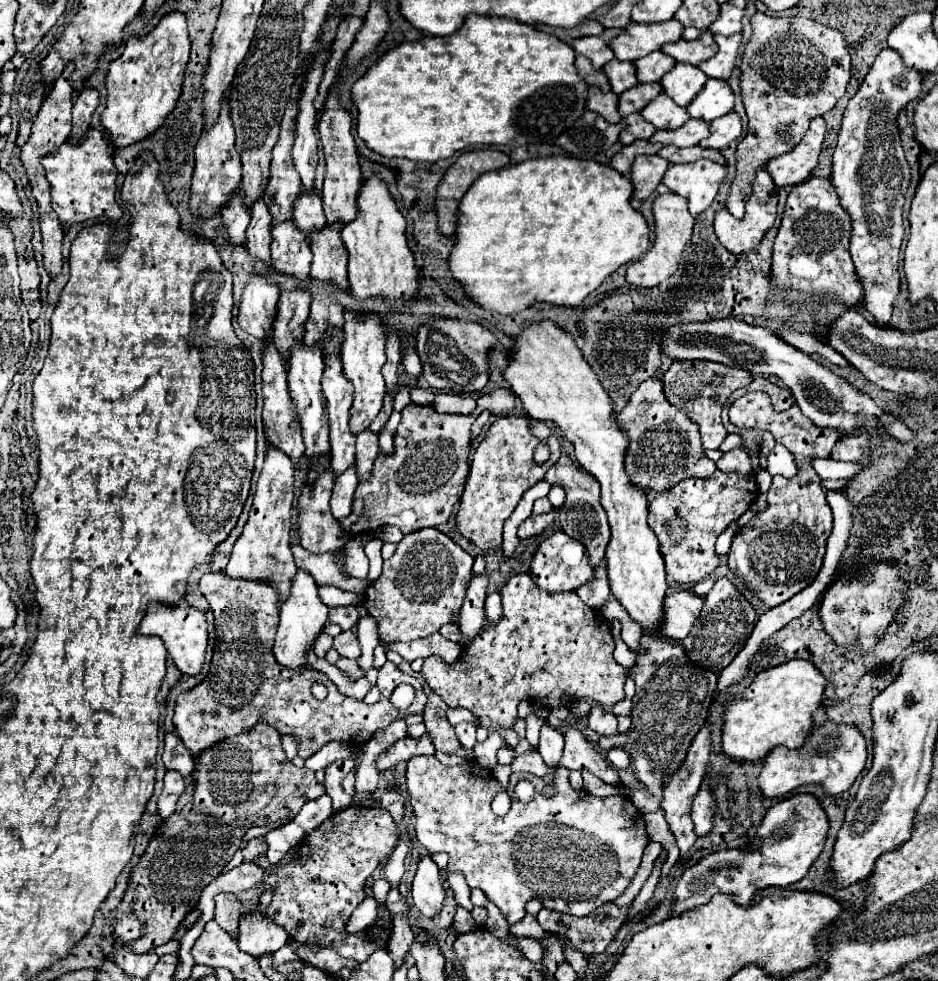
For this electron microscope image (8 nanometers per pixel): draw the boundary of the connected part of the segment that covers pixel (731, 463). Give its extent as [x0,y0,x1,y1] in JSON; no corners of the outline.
[716,447,754,475]

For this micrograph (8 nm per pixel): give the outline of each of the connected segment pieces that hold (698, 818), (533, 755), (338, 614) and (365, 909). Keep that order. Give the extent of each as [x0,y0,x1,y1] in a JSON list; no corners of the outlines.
[[692,785,716,835],[512,750,548,775],[330,607,358,631],[350,897,378,931]]

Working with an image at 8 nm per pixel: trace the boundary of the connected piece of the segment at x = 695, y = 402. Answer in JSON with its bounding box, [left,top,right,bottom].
[662,361,752,449]

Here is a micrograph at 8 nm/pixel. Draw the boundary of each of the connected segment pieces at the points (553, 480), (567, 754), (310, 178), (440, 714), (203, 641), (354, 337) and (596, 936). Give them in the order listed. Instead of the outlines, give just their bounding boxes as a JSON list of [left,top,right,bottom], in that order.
[[546,457,610,567],[560,723,618,783],[294,51,330,191],[420,679,460,753],[140,605,208,675],[342,311,386,435],[538,903,630,957]]

